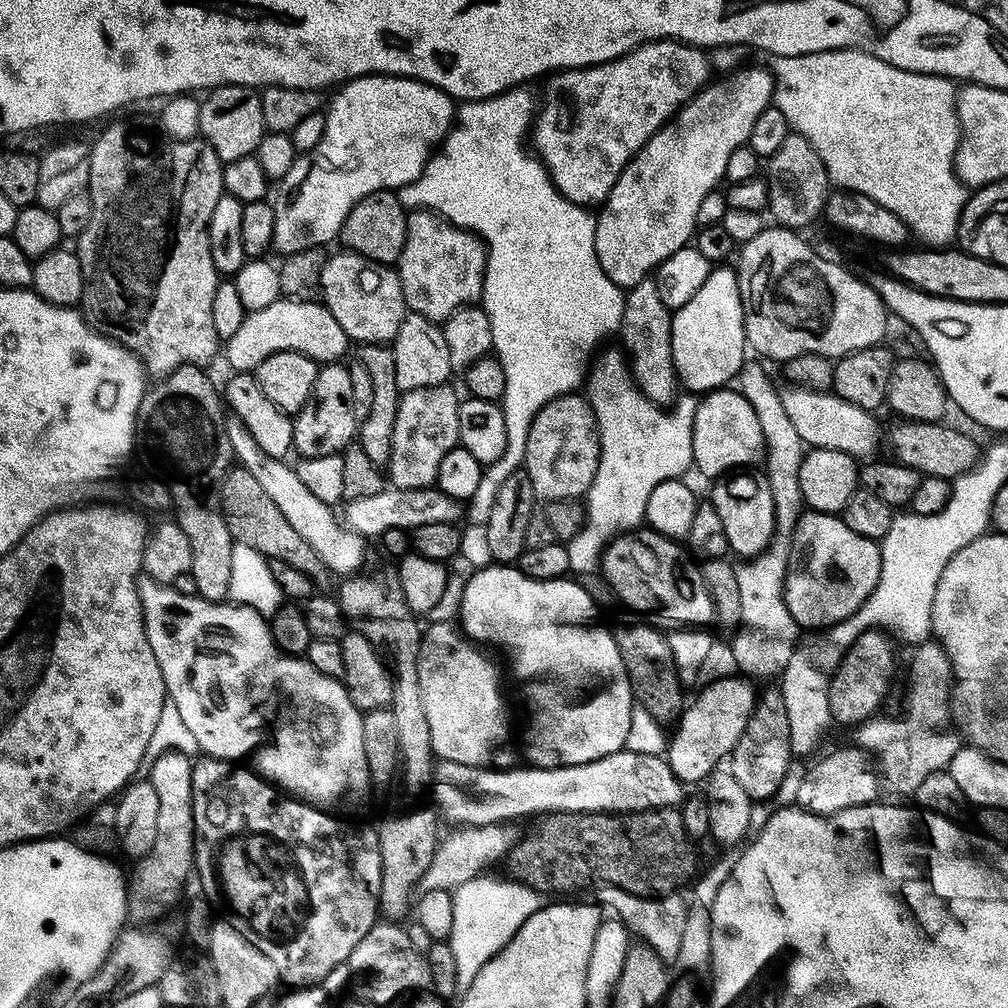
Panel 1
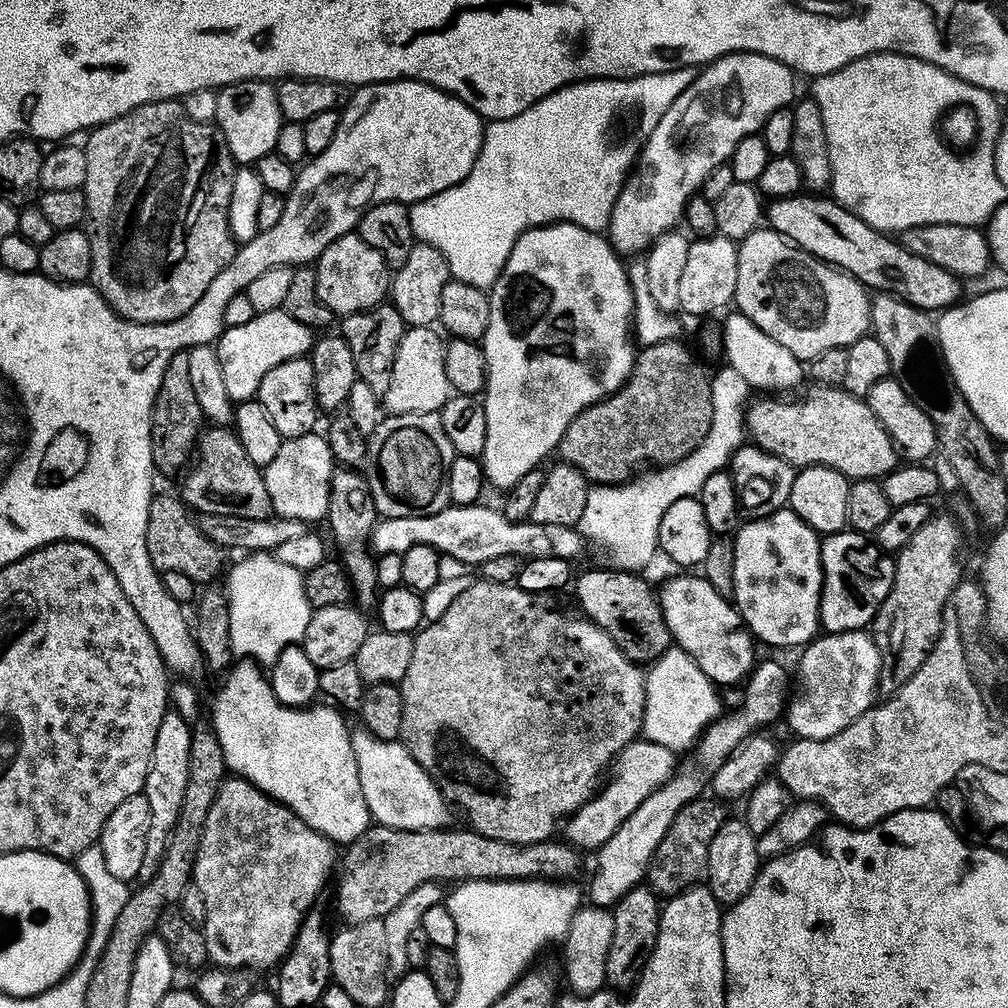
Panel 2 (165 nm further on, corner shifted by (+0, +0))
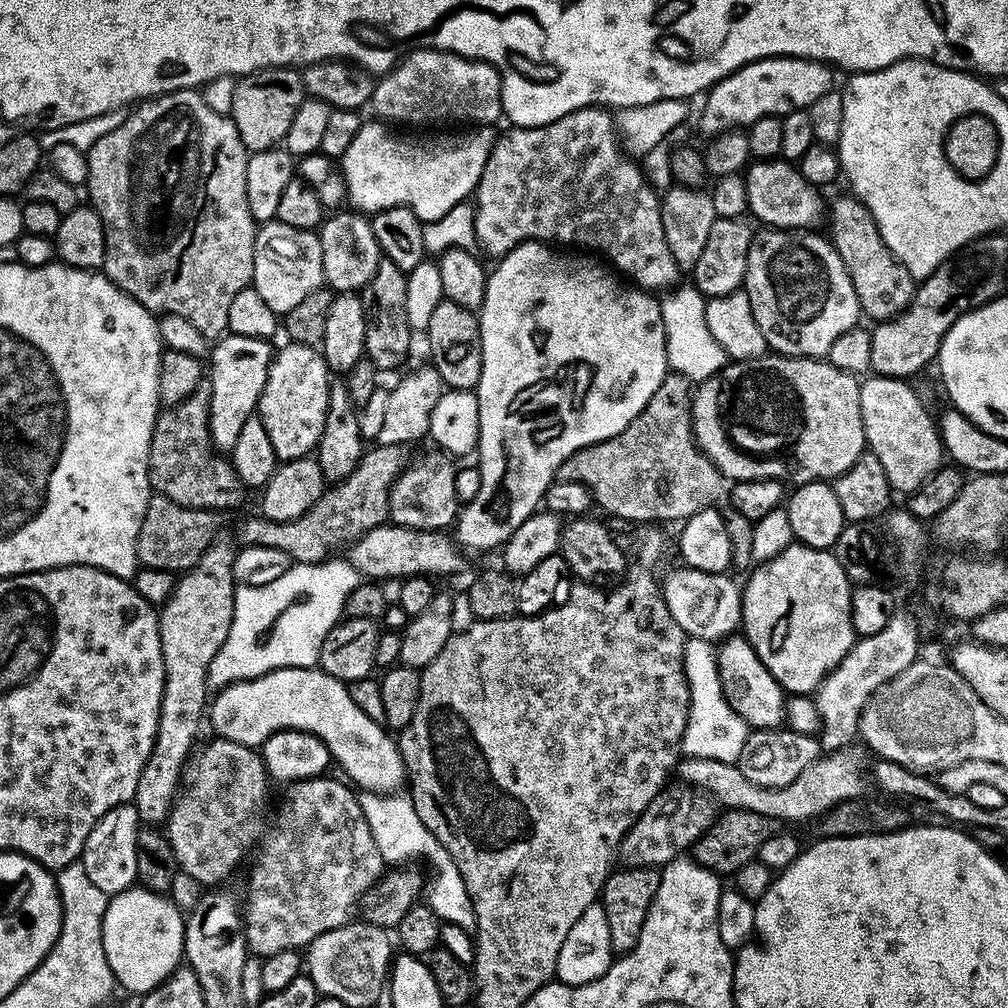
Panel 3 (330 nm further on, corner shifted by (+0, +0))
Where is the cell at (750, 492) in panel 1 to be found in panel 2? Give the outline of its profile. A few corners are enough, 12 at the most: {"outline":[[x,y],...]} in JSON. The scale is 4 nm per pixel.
{"outline":[[785,506],[735,529],[736,611],[757,641],[821,631],[821,537]]}

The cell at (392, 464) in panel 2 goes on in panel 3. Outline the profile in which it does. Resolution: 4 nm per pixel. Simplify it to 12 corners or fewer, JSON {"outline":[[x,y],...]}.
{"outline":[[415,457],[392,484],[393,525],[457,523],[457,465]]}

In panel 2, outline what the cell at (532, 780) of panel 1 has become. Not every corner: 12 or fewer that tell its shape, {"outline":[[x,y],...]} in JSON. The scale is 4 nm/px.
{"outline":[[350,736],[367,815],[443,829],[448,801],[403,743]]}

